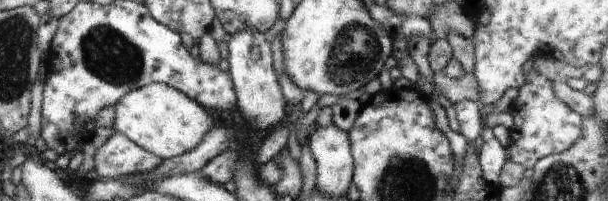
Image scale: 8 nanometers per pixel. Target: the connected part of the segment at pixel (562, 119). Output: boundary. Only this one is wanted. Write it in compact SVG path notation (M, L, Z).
M531 64L525 71L526 81L520 86L519 95L512 104L513 109L508 112L514 118L514 125L509 129L509 146L505 148L508 153L509 161L519 163L524 169L533 168L535 163L550 154L559 154L578 140L582 131L582 116L579 116L574 110L571 110L557 95L553 92L552 82L544 76L536 74Z

